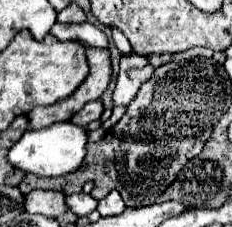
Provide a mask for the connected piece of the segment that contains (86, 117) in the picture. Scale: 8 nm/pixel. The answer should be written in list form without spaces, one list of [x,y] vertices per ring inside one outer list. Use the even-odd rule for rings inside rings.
[[[95,100],[95,102],[87,102],[77,114],[73,114],[71,122],[73,122],[75,126],[83,126],[83,128],[85,128],[91,120],[99,120],[101,112],[103,112],[103,104],[101,104],[99,100]]]

